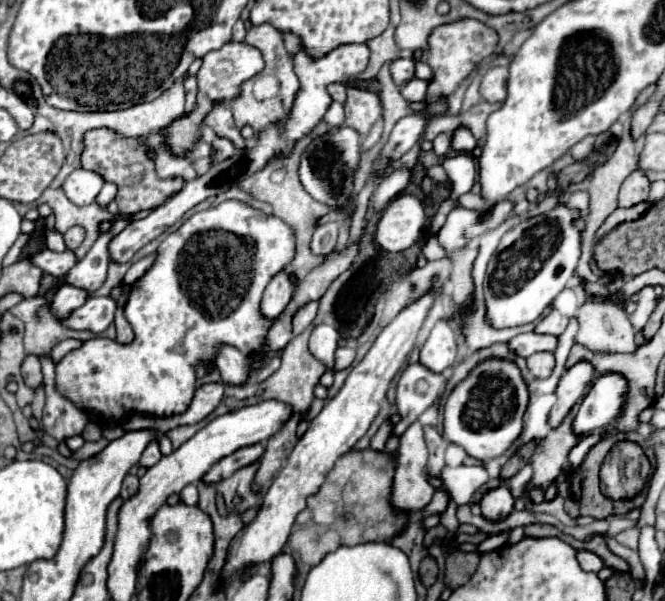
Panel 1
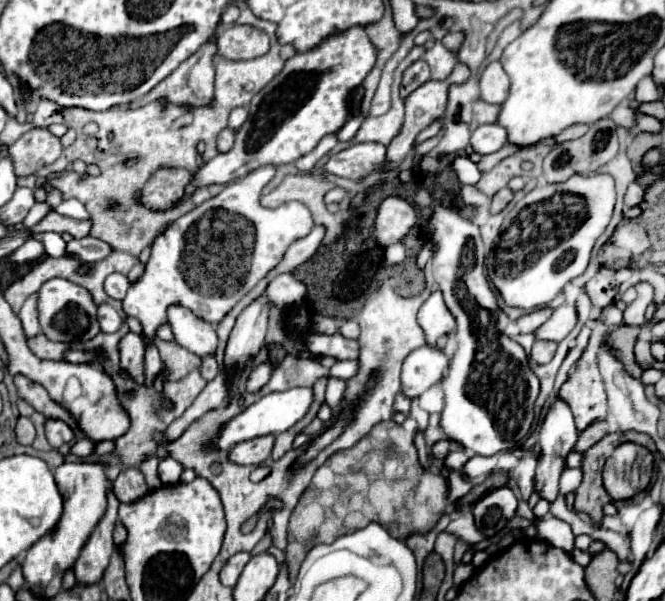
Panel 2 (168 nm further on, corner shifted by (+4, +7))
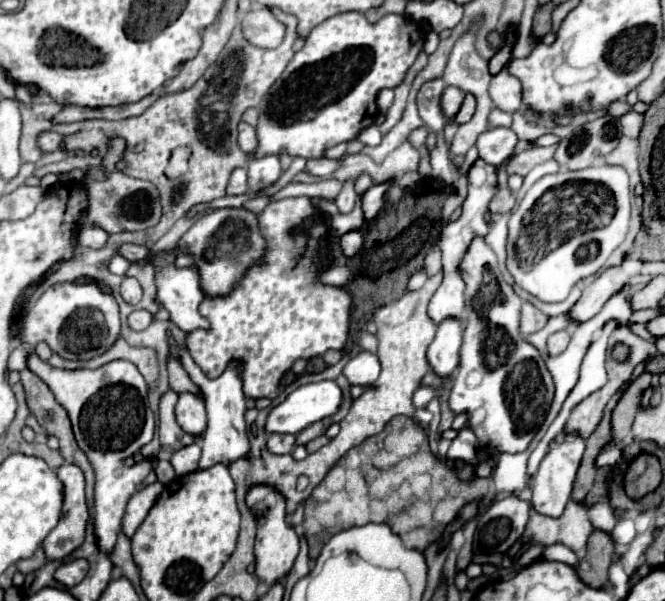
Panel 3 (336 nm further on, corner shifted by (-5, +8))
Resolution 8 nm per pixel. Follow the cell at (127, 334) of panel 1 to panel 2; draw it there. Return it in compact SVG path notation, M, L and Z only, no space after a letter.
M127 332L121 342L119 342L119 356L121 356L121 368L125 368L131 378L137 384L145 382L143 374L143 354L145 354L145 344L139 334Z

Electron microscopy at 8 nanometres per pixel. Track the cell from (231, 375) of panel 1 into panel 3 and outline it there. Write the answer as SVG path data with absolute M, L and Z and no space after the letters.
M122 245L120 255L130 259L130 261L150 261L154 265L154 279L156 279L156 289L158 289L158 301L162 307L170 313L170 321L176 323L184 333L190 333L194 329L208 329L208 321L198 313L198 305L204 299L204 291L200 287L200 273L196 267L176 267L174 257L176 257L176 247L160 253L152 253L148 247L140 245Z

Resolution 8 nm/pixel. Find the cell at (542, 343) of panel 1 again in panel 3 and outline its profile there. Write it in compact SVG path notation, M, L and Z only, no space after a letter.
M620 265L604 269L604 271L598 275L598 279L584 289L582 297L578 299L578 303L570 309L572 319L578 321L578 323L592 319L592 317L604 307L604 303L606 303L612 295L616 295L618 291L622 291L624 285L626 285L626 279L622 277Z

